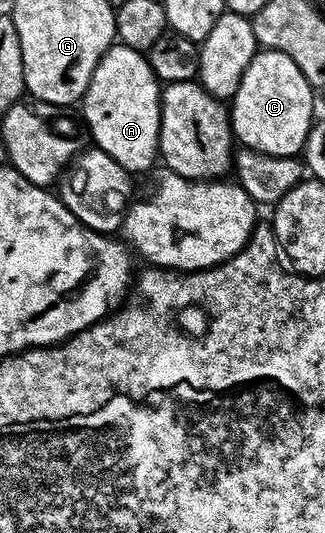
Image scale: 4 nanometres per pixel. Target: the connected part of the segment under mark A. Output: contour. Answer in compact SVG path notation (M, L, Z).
M113 44L111 48L98 60L98 68L94 68L94 76L90 76L90 84L82 99L84 106L84 122L92 133L92 138L99 149L106 153L122 168L139 176L143 170L151 168L158 162L160 153L160 95L162 83L156 73L150 68L147 57L141 51Z

